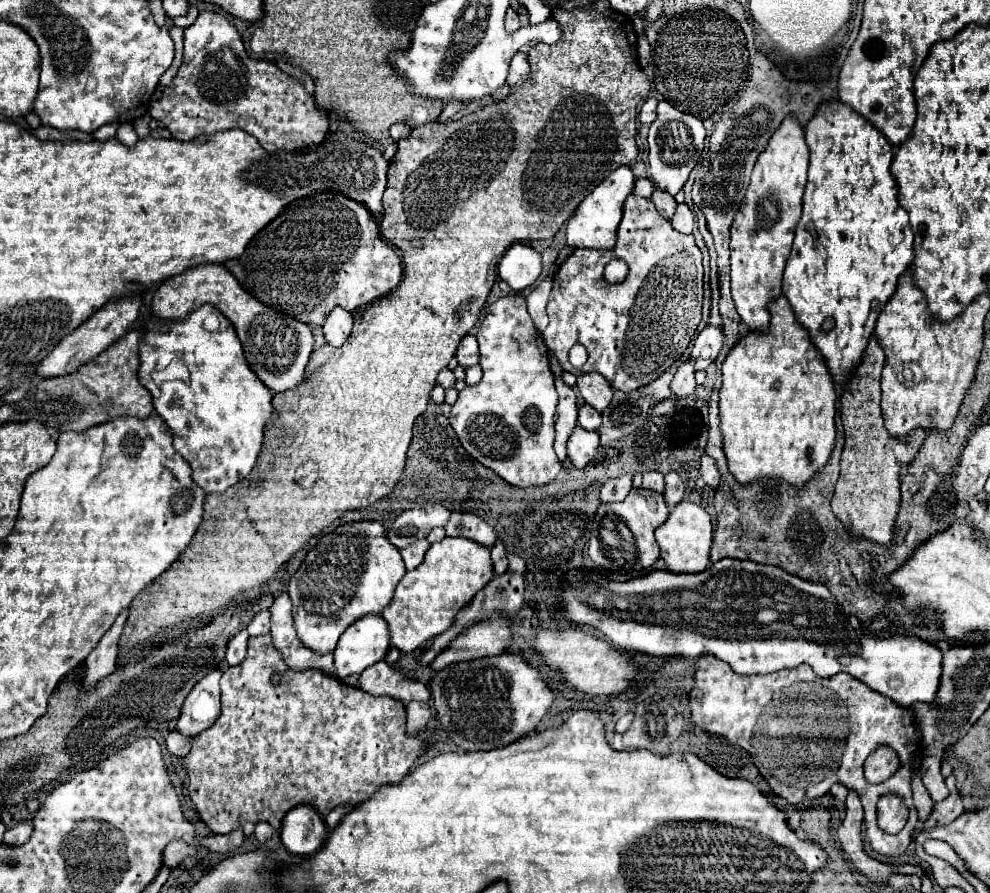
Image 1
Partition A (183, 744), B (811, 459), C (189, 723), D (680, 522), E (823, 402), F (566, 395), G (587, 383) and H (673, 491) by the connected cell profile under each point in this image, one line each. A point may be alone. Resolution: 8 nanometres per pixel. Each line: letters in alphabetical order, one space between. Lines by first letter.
A
B E
C
D
F
G
H

